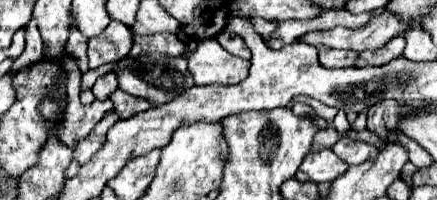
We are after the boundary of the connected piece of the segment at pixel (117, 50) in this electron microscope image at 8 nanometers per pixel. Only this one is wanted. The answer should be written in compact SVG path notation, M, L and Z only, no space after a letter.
M110 19L110 25L100 35L88 39L90 69L126 57L130 45L132 45L130 27L116 19Z

